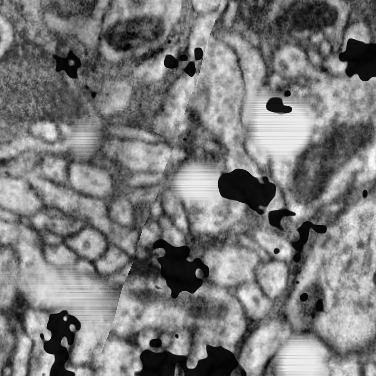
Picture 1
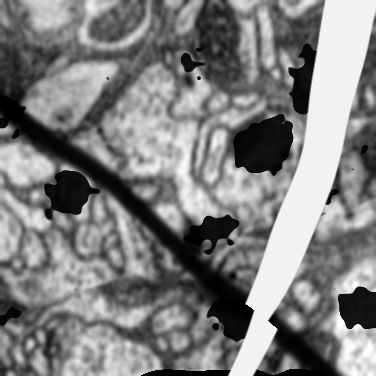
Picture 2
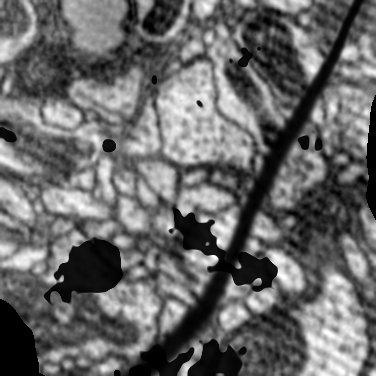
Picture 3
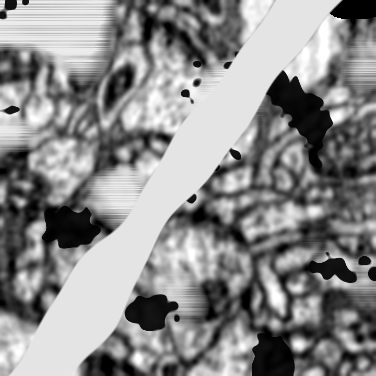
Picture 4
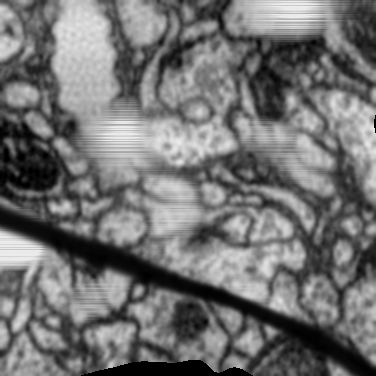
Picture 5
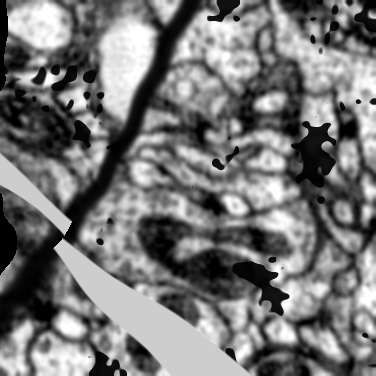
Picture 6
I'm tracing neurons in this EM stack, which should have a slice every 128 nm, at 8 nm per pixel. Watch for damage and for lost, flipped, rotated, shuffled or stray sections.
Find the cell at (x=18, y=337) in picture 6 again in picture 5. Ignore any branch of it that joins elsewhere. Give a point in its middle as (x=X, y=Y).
(x=49, y=340)

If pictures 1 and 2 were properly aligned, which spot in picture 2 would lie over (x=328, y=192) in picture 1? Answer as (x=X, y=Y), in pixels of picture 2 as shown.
(x=345, y=225)

